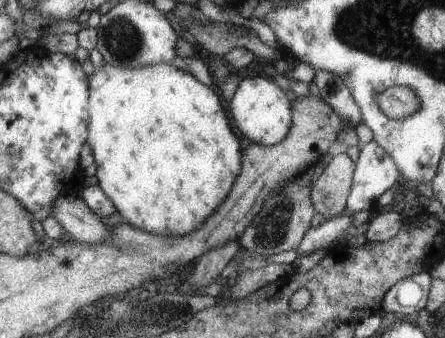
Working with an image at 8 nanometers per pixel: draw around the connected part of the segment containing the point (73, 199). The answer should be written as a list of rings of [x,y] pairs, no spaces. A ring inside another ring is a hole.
[[[74,192],[59,196],[51,203],[51,216],[79,243],[99,243],[109,235],[109,228],[103,225],[101,219]]]

